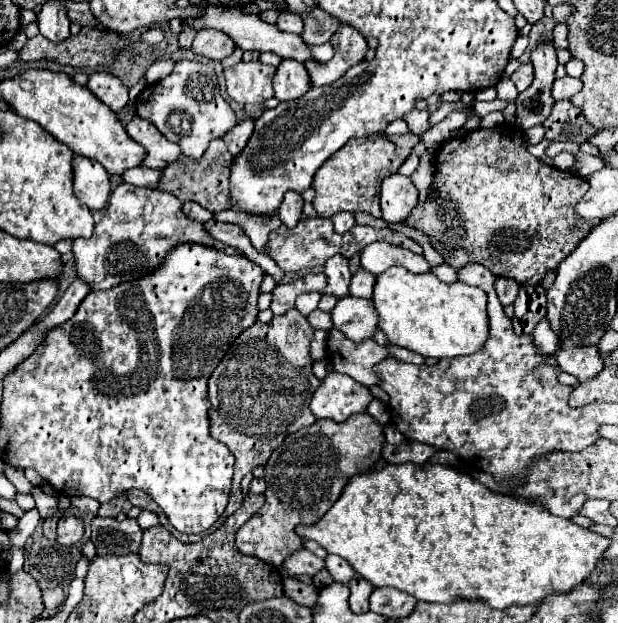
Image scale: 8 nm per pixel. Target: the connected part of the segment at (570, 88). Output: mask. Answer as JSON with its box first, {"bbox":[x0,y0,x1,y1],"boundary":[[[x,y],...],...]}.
{"bbox":[552,76,582,100],"boundary":[[[570,76],[556,78],[552,84],[552,96],[554,96],[554,100],[568,100],[580,88],[582,88],[582,82],[578,78],[570,78]]]}

